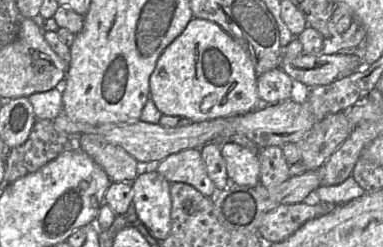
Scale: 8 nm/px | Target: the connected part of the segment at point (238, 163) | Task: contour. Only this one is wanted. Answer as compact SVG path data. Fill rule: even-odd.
M230 141L221 143L221 154L231 184L253 187L260 183L259 150L245 148Z

